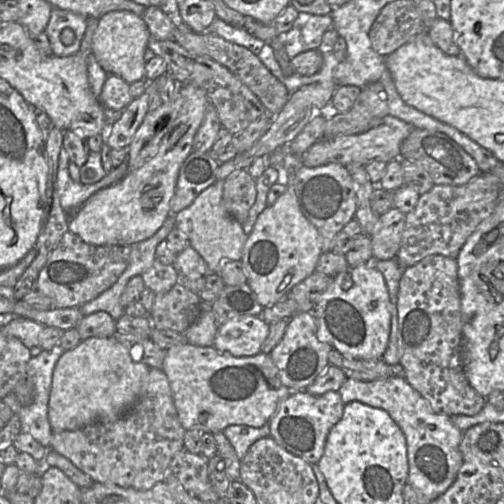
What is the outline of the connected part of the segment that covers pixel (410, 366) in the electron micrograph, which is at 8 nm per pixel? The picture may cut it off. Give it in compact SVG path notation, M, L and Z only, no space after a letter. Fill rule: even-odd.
M431 255L404 268L399 282L396 306L398 311L399 364L405 370L405 379L438 414L449 417L478 414L487 400L470 385L464 372L462 361L463 319L456 259L444 255Z

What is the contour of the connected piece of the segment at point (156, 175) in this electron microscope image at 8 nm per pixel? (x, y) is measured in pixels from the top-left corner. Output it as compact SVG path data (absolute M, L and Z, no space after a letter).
M182 83L179 93L184 99L180 114L161 140L156 156L146 161L140 168L129 171L120 181L92 194L69 219L69 232L92 245L127 246L150 238L163 225L171 214L171 199L175 193L180 167L193 151L195 134L204 119L209 104L206 92L195 84Z

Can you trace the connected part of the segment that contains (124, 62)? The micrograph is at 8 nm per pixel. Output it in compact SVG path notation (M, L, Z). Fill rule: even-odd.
M112 11L97 22L92 37L92 53L99 65L108 73L121 77L128 84L145 79L144 52L150 33L142 17L130 11Z

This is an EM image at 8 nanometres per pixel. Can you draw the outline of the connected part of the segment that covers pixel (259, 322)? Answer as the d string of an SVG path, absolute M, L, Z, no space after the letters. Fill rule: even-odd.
M235 316L220 324L214 347L236 357L250 357L262 350L270 324L260 316Z

